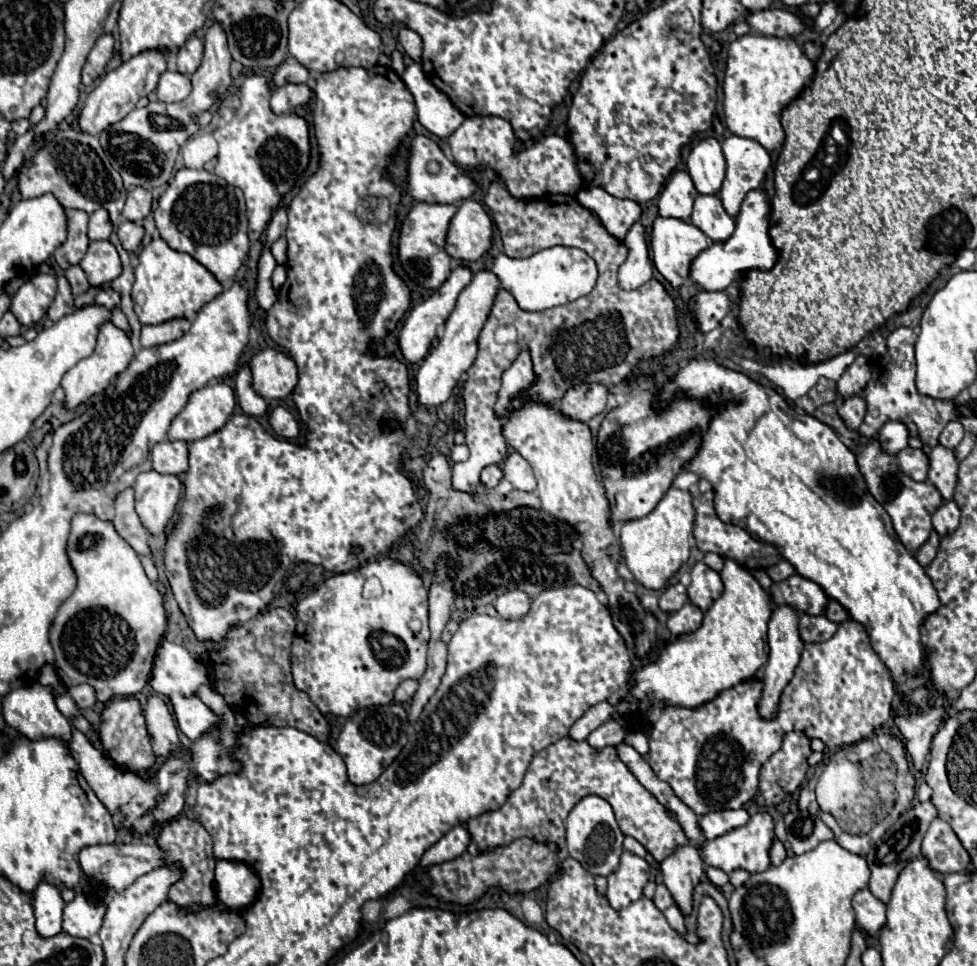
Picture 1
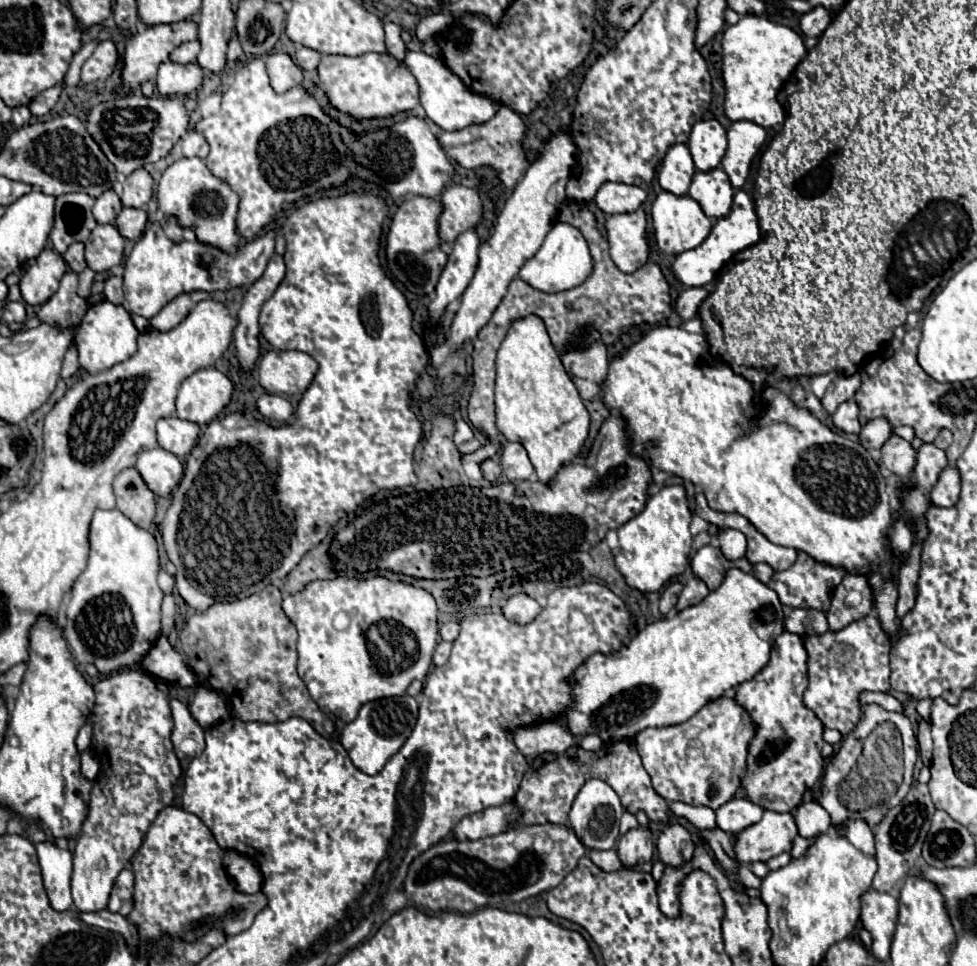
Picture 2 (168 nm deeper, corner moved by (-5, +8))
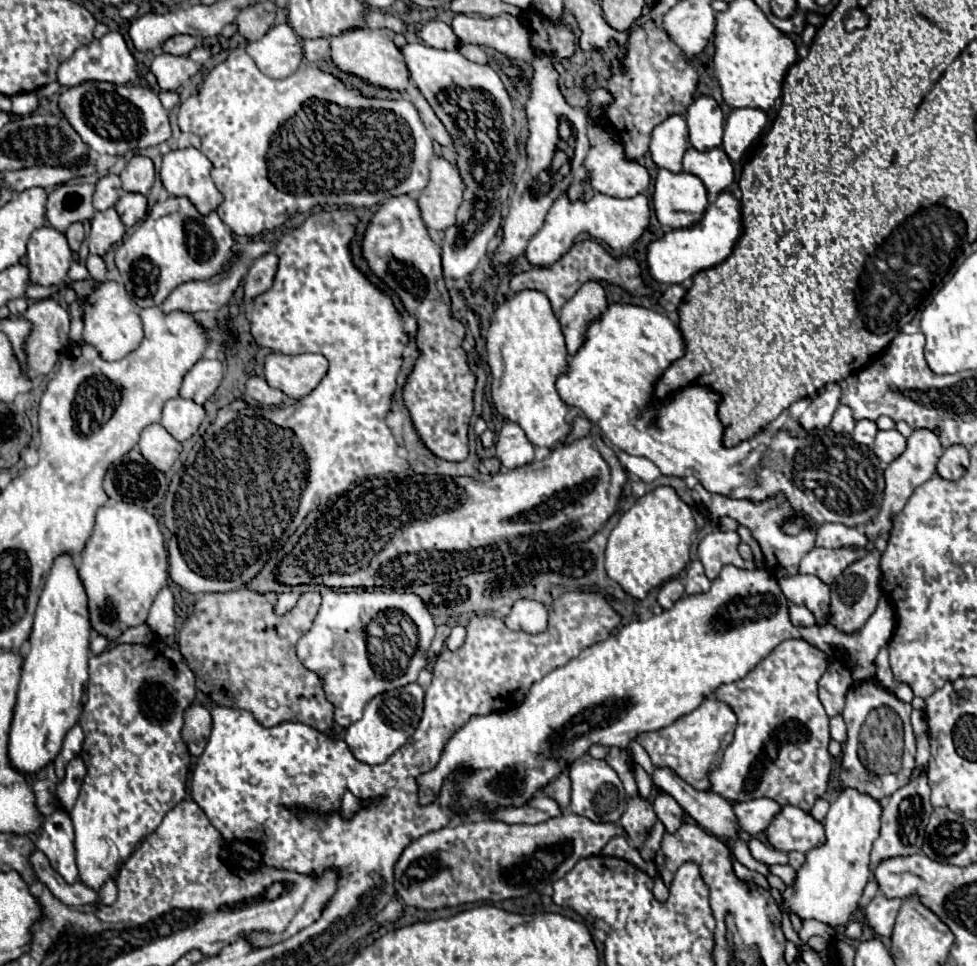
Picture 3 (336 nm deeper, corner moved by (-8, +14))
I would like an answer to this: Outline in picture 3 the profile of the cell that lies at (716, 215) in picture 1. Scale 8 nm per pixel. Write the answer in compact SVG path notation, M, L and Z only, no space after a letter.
M693 146L687 148L683 154L683 170L699 176L709 194L719 194L733 182L733 164L721 148L703 152L693 150Z

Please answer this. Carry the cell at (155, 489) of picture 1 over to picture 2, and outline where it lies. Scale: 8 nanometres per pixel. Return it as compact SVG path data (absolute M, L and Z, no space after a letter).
M162 448L142 452L136 468L150 492L154 492L158 498L170 498L184 474L180 460Z

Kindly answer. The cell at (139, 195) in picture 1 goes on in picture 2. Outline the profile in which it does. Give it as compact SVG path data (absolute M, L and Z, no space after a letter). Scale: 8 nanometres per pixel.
M140 168L138 172L126 178L122 204L128 208L144 208L150 202L152 194L154 194L154 180L144 168Z

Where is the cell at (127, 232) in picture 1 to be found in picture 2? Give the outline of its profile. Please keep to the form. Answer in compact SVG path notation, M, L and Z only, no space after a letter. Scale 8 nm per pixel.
M122 208L116 218L118 232L128 240L138 240L146 228L146 212L138 208Z

